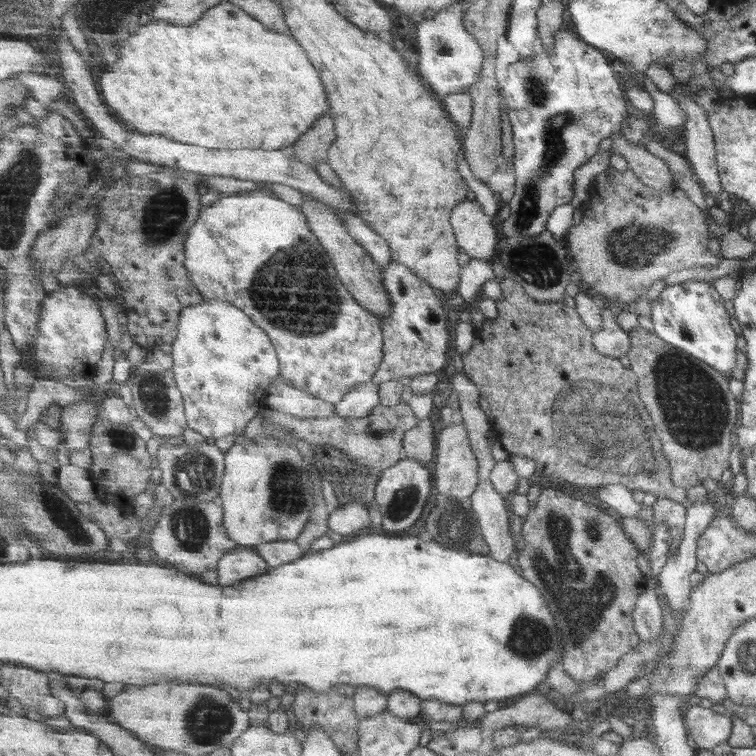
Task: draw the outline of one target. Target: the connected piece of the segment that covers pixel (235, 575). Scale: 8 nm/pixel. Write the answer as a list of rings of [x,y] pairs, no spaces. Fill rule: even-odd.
[[[239,547],[224,556],[219,565],[220,584],[234,586],[259,577],[272,569],[271,564],[250,547]]]

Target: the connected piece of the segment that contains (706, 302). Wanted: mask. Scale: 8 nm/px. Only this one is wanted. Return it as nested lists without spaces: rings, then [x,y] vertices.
[[[688,281],[665,286],[660,296],[651,303],[653,332],[664,342],[692,354],[712,366],[720,374],[731,378],[732,367],[739,354],[736,332],[730,326],[730,317],[724,307],[725,299],[718,295],[711,284],[704,281]]]

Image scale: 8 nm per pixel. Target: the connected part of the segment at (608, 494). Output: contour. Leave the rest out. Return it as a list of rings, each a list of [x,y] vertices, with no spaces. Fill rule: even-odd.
[[[610,484],[602,486],[600,492],[594,492],[598,501],[602,501],[608,510],[616,513],[619,517],[636,518],[643,506],[633,498],[632,490],[624,484]]]

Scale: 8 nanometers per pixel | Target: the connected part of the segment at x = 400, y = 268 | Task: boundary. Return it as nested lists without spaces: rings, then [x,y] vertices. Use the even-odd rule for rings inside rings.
[[[393,260],[385,271],[384,286],[393,300],[393,313],[382,318],[385,332],[385,359],[373,378],[378,384],[400,380],[406,376],[432,374],[448,364],[450,348],[449,307],[442,304],[438,291],[422,280],[412,269]]]

